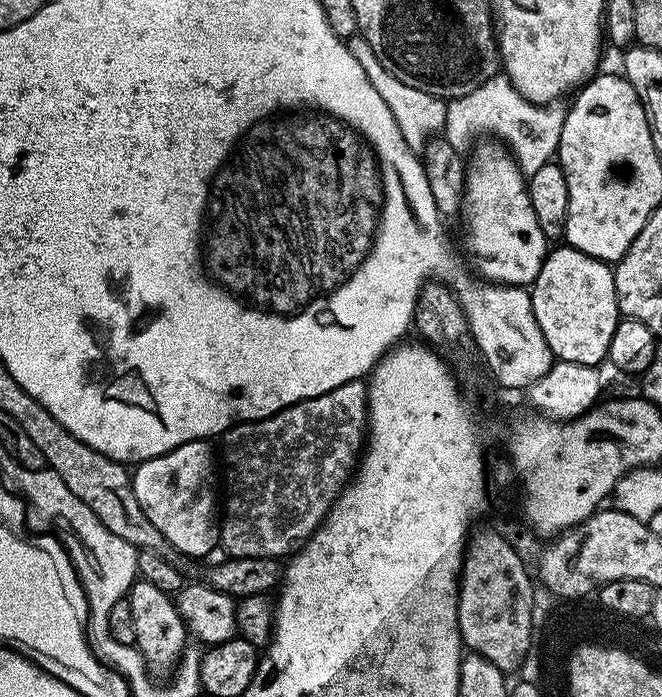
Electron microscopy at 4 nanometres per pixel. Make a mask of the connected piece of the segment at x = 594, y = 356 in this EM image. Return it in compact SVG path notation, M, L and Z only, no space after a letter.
M553 247L544 258L538 278L530 286L534 318L546 334L548 348L556 360L603 365L608 358L610 338L622 319L616 301L615 271L605 261L590 258L582 250Z

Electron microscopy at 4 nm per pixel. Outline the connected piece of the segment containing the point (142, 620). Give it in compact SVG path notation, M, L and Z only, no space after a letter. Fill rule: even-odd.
M137 579L131 585L126 599L130 611L134 614L134 634L136 635L134 647L142 654L148 671L153 677L170 677L178 667L190 640L188 627L184 625L184 620L180 617L175 599L169 593L158 590L158 586L153 586L151 582L141 579Z

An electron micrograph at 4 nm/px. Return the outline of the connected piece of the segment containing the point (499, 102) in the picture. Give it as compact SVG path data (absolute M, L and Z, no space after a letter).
M499 72L489 78L477 90L447 101L447 122L444 124L444 138L455 152L466 154L473 149L478 134L494 134L504 143L526 176L539 167L551 163L559 151L562 122L567 109L561 103L536 104L518 94L517 88L508 76Z

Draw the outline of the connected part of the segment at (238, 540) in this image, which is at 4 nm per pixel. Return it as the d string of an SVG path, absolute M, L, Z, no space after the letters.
M351 380L318 398L298 402L265 420L235 424L223 433L222 484L228 487L228 501L222 504L220 544L229 557L288 558L311 539L328 517L346 482L353 479L366 444L368 390L364 380Z

